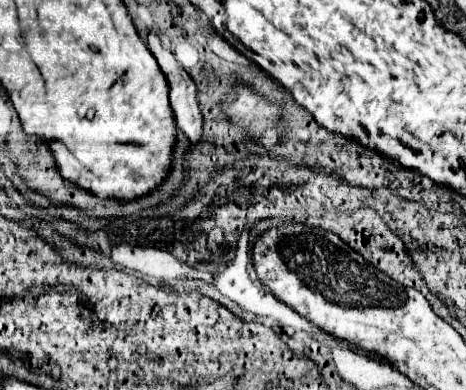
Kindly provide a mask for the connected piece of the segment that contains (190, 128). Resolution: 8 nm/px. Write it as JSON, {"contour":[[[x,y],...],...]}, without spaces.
{"contour":[[[150,29],[146,33],[146,43],[156,57],[160,69],[164,71],[166,79],[170,81],[170,103],[176,115],[178,129],[184,131],[190,143],[200,143],[204,119],[198,107],[194,79],[176,63],[174,55],[164,49],[158,29]]]}

